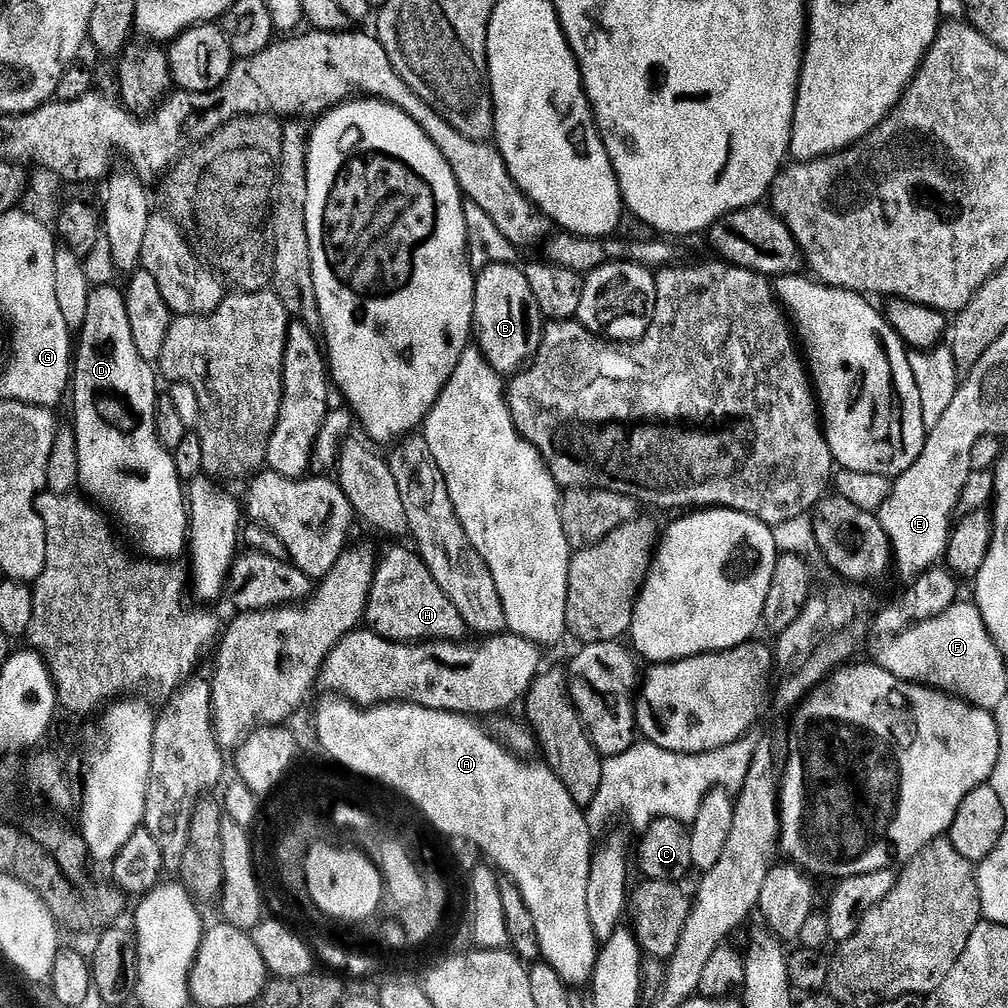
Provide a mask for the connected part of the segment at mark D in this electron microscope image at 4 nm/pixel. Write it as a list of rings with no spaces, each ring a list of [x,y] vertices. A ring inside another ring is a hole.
[[[111,283],[102,284],[93,287],[90,294],[90,303],[86,305],[86,322],[78,329],[78,343],[74,348],[74,375],[70,381],[70,401],[72,408],[76,411],[76,424],[74,431],[76,441],[78,442],[78,474],[80,475],[79,487],[83,495],[89,501],[95,502],[117,525],[128,531],[128,536],[134,543],[140,547],[139,555],[150,560],[163,560],[165,562],[175,561],[176,556],[185,555],[186,549],[190,544],[190,521],[188,518],[188,501],[186,499],[186,488],[182,483],[178,470],[174,466],[174,458],[171,451],[162,446],[162,442],[156,433],[156,402],[158,391],[156,392],[156,380],[158,381],[158,372],[153,365],[147,364],[138,354],[134,346],[134,334],[130,334],[130,314],[126,314],[126,302],[124,301],[123,291]]]

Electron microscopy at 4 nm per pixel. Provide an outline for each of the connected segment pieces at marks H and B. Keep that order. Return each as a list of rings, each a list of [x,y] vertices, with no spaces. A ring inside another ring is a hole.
[[[388,548],[379,557],[364,611],[367,627],[382,638],[399,644],[430,640],[463,641],[467,637],[464,635],[470,632],[468,623],[462,614],[458,614],[454,602],[442,594],[442,586],[434,582],[434,574],[430,574],[420,555],[408,548]]]
[[[495,264],[479,269],[475,277],[474,318],[472,319],[475,347],[480,349],[486,362],[490,362],[492,369],[499,372],[501,377],[511,377],[525,367],[539,350],[544,337],[546,323],[544,315],[538,310],[538,302],[534,302],[534,294],[530,290],[530,282],[526,282],[523,267],[516,264]]]

